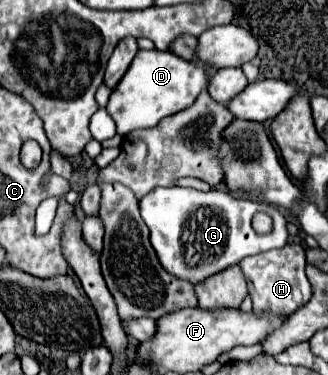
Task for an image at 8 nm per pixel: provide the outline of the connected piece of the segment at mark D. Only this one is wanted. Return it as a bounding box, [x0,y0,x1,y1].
[107,50,207,136]

